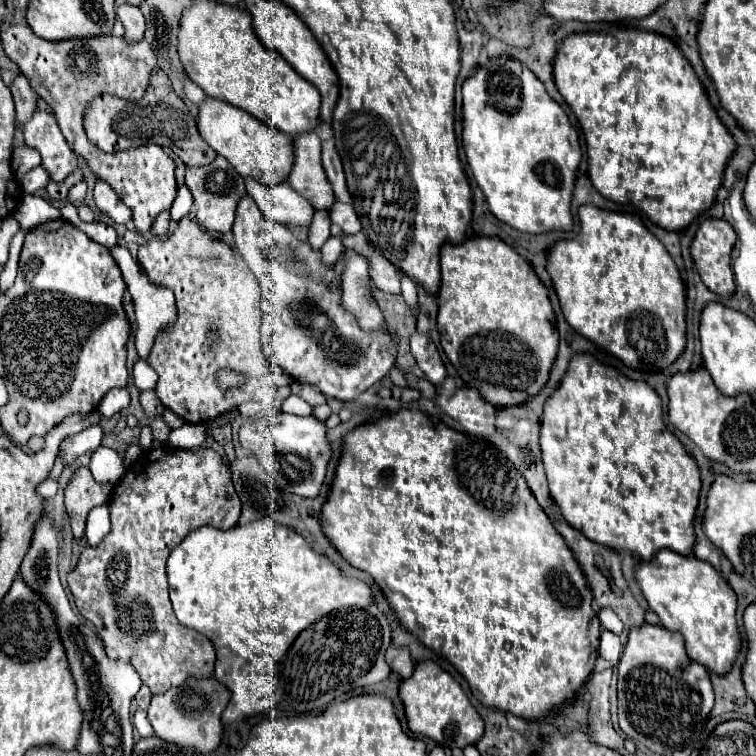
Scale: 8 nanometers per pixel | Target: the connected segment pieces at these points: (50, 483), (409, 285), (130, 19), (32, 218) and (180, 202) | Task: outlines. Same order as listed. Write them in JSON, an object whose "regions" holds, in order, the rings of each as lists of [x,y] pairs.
{"regions":[[[[47,479],[47,481],[43,481],[43,483],[39,485],[39,493],[41,493],[45,499],[53,499],[55,493],[57,493],[57,489],[59,489],[59,481],[57,481],[57,479]]],[[[401,275],[401,295],[403,295],[405,303],[409,305],[409,309],[415,311],[417,309],[417,285],[405,275]]],[[[123,3],[123,5],[117,7],[117,17],[125,25],[125,39],[127,41],[139,41],[139,39],[143,39],[145,17],[139,11],[139,7],[133,7],[129,3]]],[[[23,195],[13,217],[19,221],[21,229],[33,229],[39,223],[47,223],[61,217],[61,213],[57,207],[53,207],[39,195]]],[[[181,185],[177,191],[177,197],[171,205],[171,219],[181,221],[191,211],[191,207],[193,207],[193,195],[191,195],[187,185]]]]}

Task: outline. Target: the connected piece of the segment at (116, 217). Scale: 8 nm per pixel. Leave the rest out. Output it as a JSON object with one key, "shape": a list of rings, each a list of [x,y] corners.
{"shape":[[[97,181],[95,185],[95,205],[109,215],[115,223],[127,223],[131,219],[131,209],[119,199],[107,181]]]}

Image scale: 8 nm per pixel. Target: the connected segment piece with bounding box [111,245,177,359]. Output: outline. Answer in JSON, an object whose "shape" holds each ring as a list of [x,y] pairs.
{"shape":[[[117,245],[111,249],[111,255],[113,259],[117,261],[121,273],[123,273],[123,279],[127,283],[127,291],[131,293],[133,297],[133,303],[135,303],[135,323],[137,323],[137,331],[135,331],[135,347],[137,347],[137,355],[139,359],[147,359],[149,353],[151,353],[151,347],[157,339],[159,333],[171,329],[177,321],[177,309],[175,309],[175,297],[173,297],[173,291],[167,289],[167,287],[157,287],[149,281],[149,277],[145,275],[145,271],[141,269],[139,261],[133,259],[131,251],[123,245]]]}

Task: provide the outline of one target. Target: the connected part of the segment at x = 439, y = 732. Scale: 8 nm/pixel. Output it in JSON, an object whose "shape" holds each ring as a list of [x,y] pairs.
{"shape":[[[421,661],[415,665],[413,675],[409,679],[403,679],[399,697],[405,707],[409,729],[413,733],[431,737],[443,747],[463,749],[467,745],[475,745],[477,739],[483,735],[485,723],[475,711],[475,707],[471,705],[461,685],[433,661]]]}

